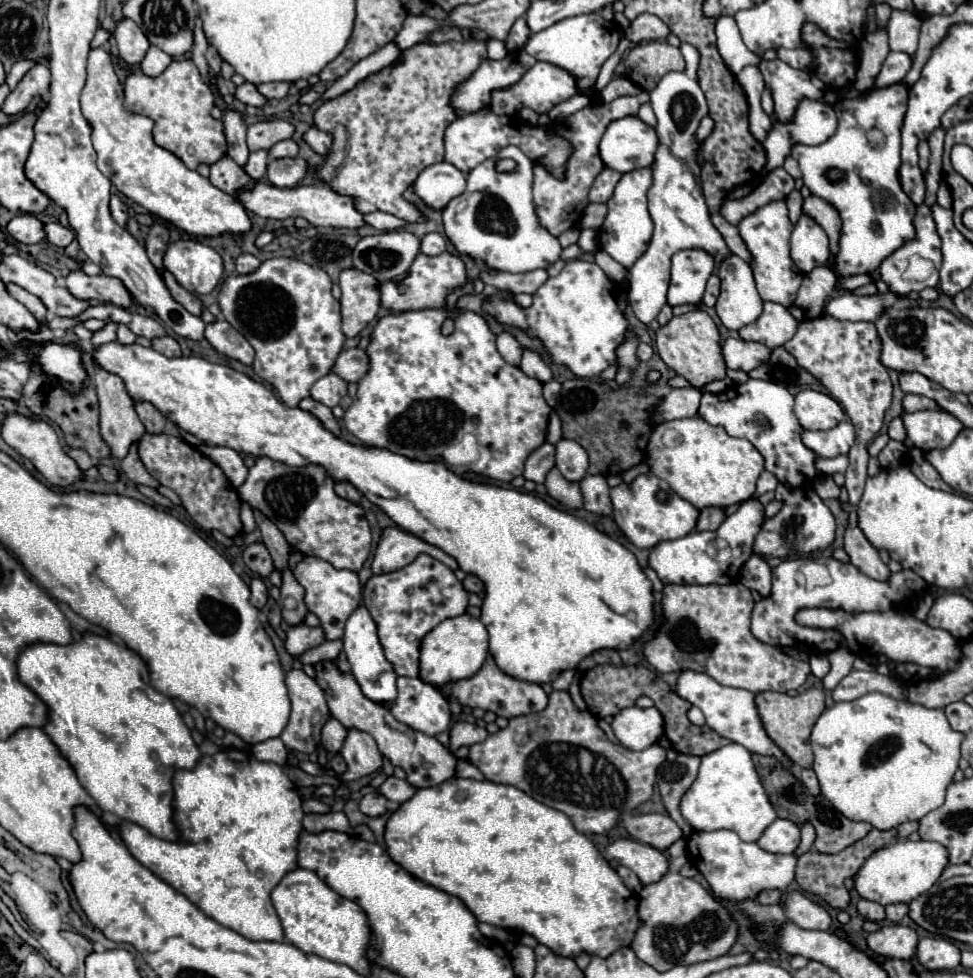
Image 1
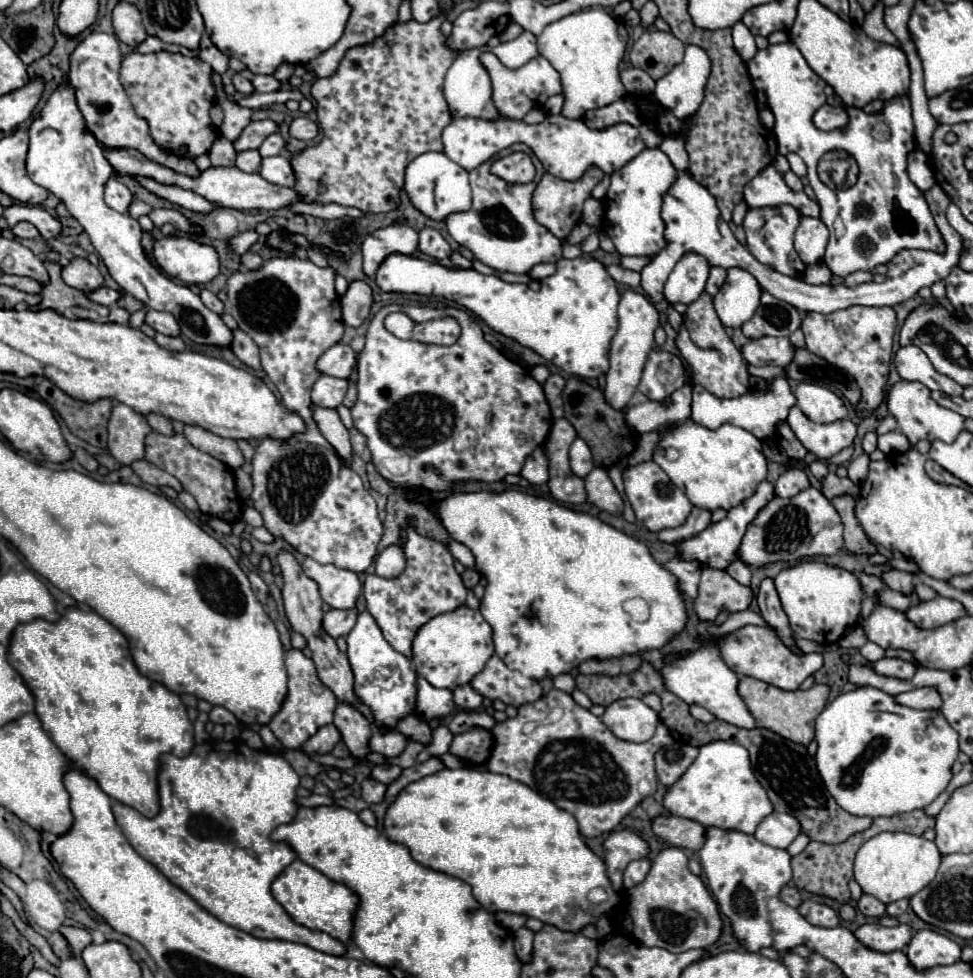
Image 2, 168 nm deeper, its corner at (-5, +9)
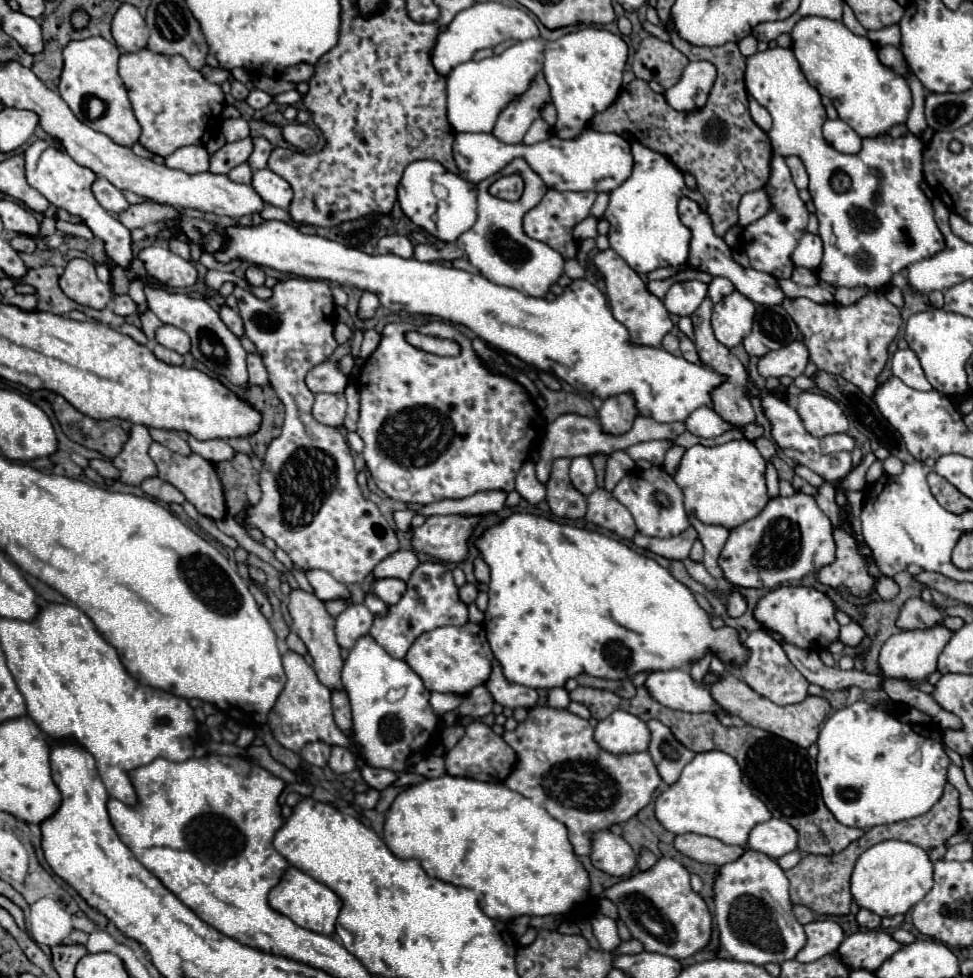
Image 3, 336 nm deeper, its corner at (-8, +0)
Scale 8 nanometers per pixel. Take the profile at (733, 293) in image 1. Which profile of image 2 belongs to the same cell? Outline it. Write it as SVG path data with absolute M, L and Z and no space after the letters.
M729 268L727 280L715 294L715 310L727 328L743 326L761 304L761 286L753 274L743 268Z

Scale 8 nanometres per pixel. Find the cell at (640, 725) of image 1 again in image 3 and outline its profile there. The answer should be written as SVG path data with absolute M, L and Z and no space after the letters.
M614 711L606 719L598 721L594 729L594 741L612 755L638 753L648 749L650 731L642 719L626 711Z

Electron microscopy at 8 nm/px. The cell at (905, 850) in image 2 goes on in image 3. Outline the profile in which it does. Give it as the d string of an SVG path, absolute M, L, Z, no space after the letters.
M880 841L866 849L854 867L850 889L854 901L880 915L904 915L912 909L932 887L932 861L926 851L906 841Z

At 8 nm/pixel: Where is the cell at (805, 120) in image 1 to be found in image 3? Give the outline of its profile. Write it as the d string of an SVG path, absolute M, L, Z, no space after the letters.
M842 119L836 121L826 121L824 123L824 139L840 153L848 153L854 155L862 149L862 139L858 137L858 133L846 125Z

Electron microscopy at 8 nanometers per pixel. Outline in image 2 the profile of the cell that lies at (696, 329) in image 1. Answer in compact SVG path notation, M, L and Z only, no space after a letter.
M703 292L699 300L689 304L687 312L683 314L683 326L677 332L675 346L681 352L681 358L689 364L693 384L701 384L711 394L719 398L733 398L749 388L749 376L747 376L747 364L743 362L741 352L735 348L731 338L725 334L725 328L713 308L713 298Z

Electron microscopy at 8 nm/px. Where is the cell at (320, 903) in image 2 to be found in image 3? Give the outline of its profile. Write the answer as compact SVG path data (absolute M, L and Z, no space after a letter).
M288 867L286 873L282 875L280 883L276 887L272 887L272 891L268 895L268 903L274 911L290 917L296 925L322 933L322 935L334 935L334 923L336 923L338 911L342 907L342 903L334 891L330 891L326 885L314 881L310 875L298 871L296 867Z

